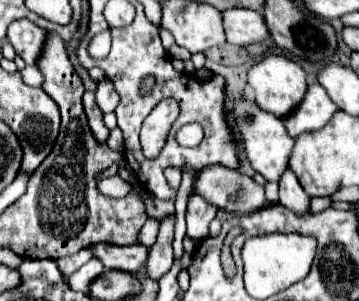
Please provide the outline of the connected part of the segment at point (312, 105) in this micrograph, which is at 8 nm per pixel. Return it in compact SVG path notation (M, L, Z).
M312 81L302 105L298 105L298 109L284 119L286 131L290 137L298 137L306 131L318 131L334 117L336 111L338 105L328 97L324 87L318 81Z

